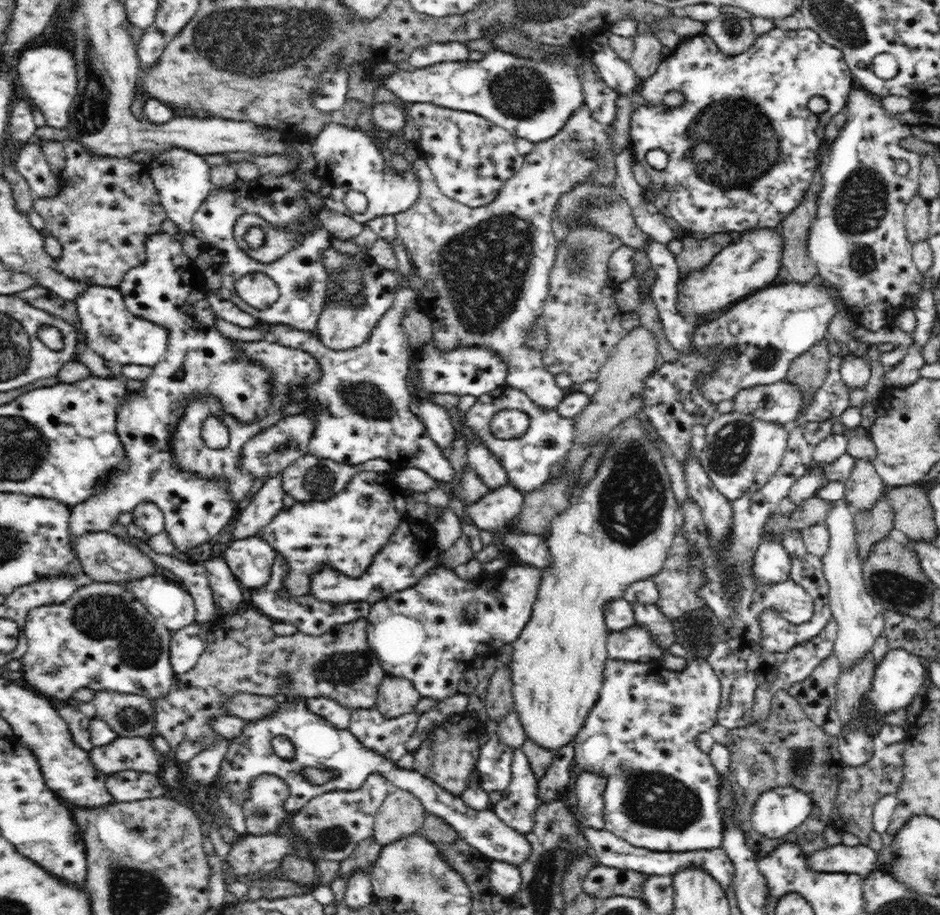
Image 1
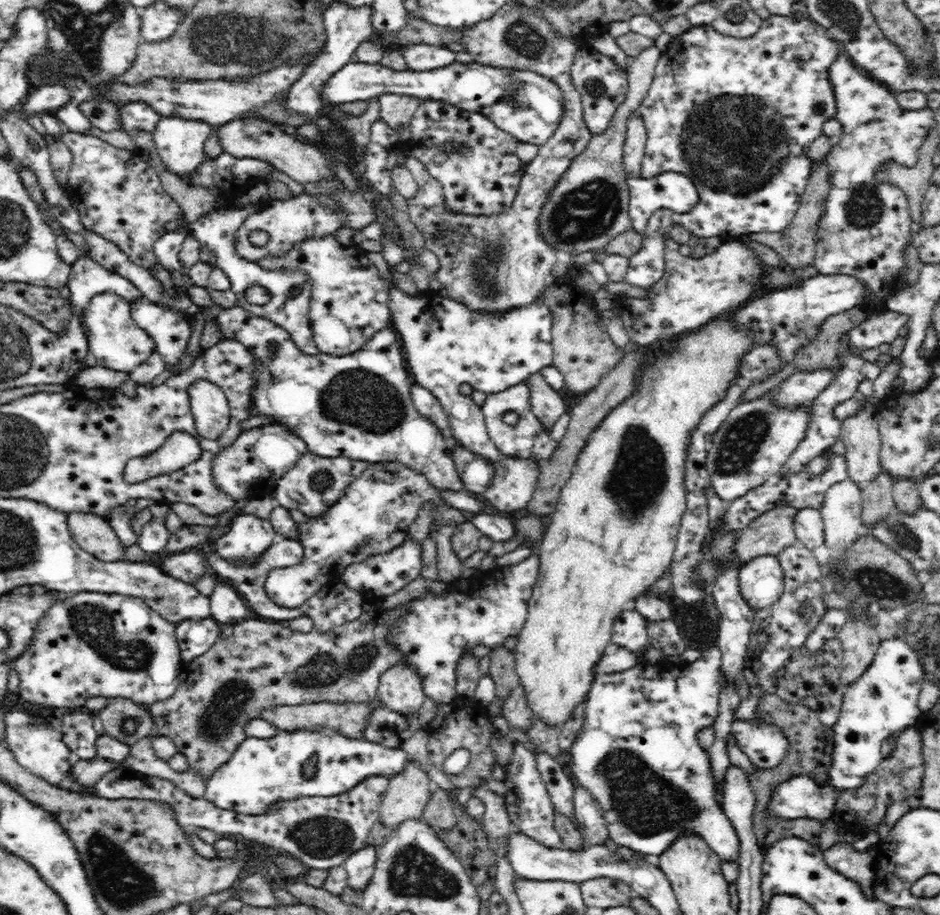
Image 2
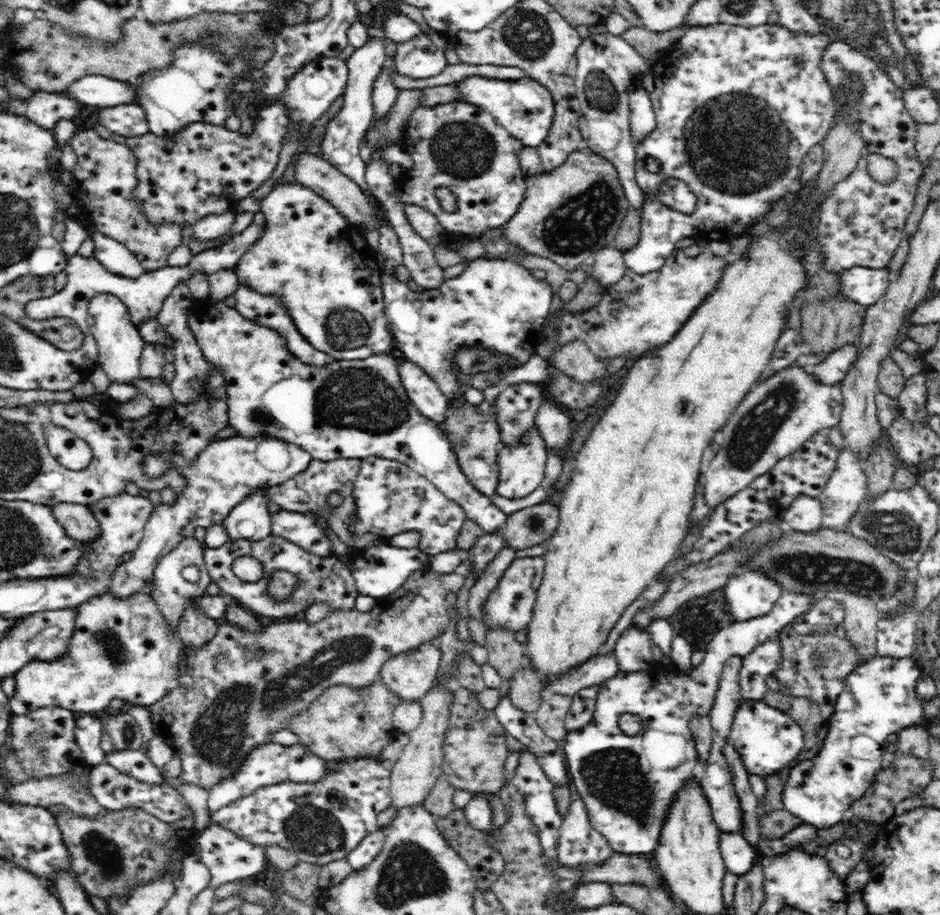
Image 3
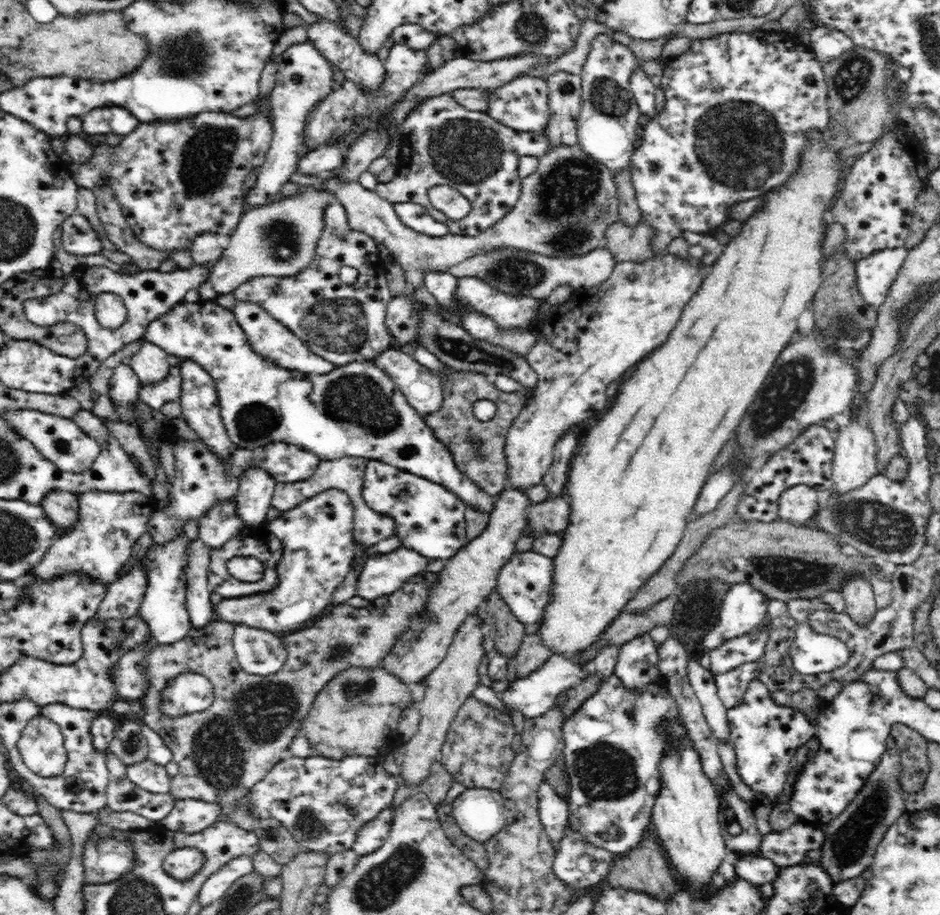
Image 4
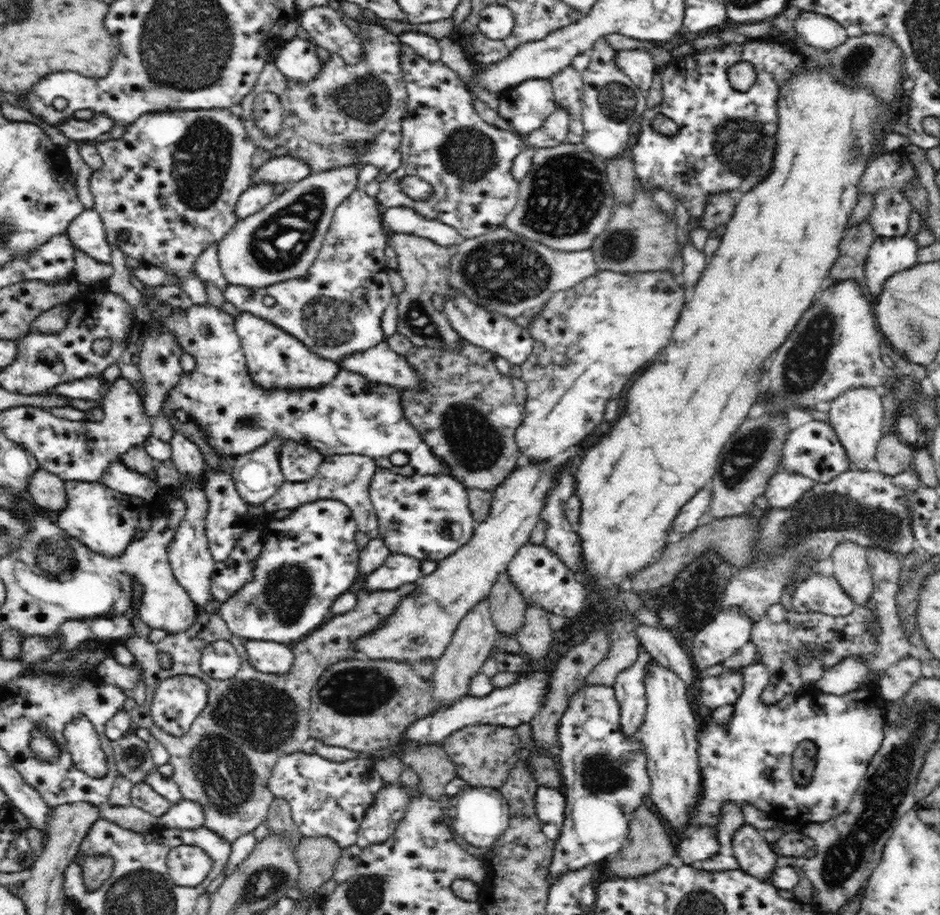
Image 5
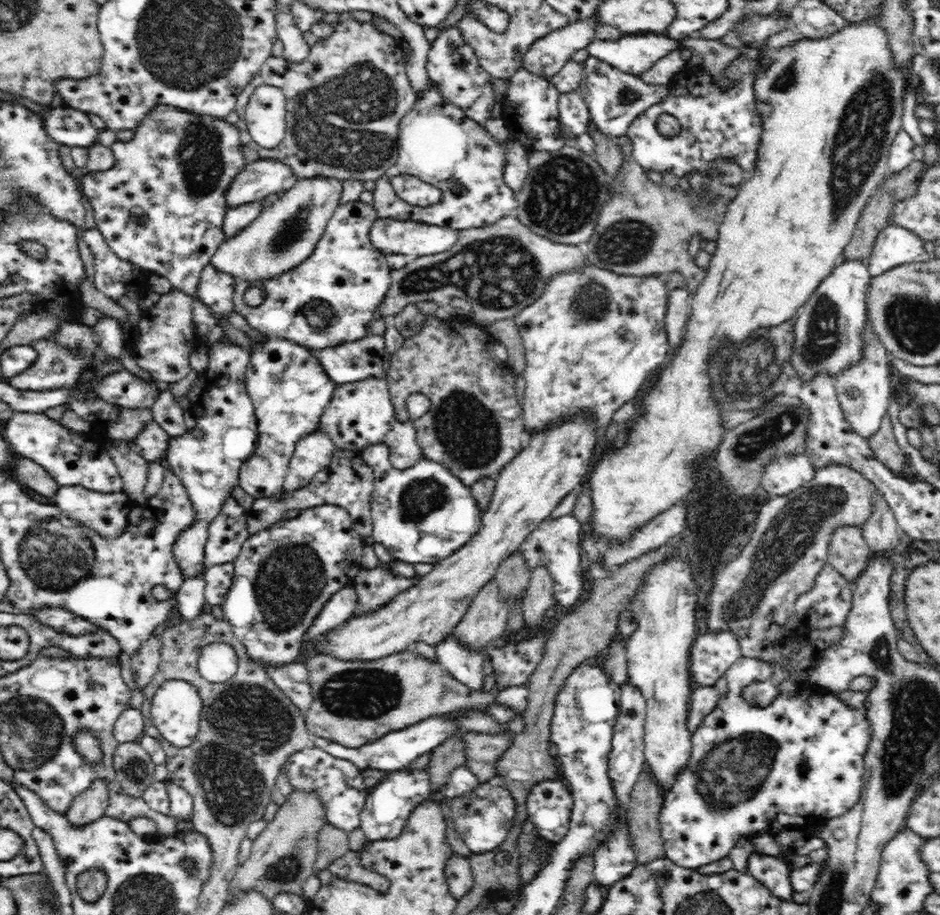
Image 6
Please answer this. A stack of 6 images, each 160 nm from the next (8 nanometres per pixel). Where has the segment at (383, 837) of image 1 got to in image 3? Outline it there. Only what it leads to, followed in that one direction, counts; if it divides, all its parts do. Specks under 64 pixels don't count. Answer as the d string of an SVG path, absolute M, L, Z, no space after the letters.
M431 688L420 700L423 706L423 717L420 726L409 732L409 743L406 744L397 762L388 768L391 772L391 804L398 812L401 808L423 804L430 796L438 778L442 776L442 742L445 742L446 726L450 726L448 716L454 699L450 690Z

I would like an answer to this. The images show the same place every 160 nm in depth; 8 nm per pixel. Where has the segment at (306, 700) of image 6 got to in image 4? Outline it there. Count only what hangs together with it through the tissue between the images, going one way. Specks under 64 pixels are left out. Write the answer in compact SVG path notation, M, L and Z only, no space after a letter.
M236 622L232 626L233 647L242 670L268 676L282 668L286 662L286 647L282 645L279 634Z

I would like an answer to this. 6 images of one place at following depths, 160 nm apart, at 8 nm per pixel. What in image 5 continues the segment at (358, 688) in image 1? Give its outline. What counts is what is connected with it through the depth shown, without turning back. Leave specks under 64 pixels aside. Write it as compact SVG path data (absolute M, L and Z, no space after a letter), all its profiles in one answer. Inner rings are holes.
M420 580L396 590L368 592L364 587L356 590L357 603L352 610L329 616L316 630L292 646L294 660L286 674L258 672L248 662L244 649L246 640L232 634L226 621L218 613L211 614L208 610L196 612L195 621L188 630L167 634L160 642L153 643L135 634L124 642L134 660L141 665L146 685L145 701L128 713L136 726L148 728L165 746L170 754L169 764L174 768L171 778L179 787L183 800L203 806L205 828L231 844L265 823L269 806L274 800L268 786L276 762L282 755L298 753L311 737L308 710L311 690L318 679L333 663L361 658L352 643L361 635L376 631L397 609L401 599L412 594L417 586L420 586ZM216 640L228 640L240 655L240 668L232 678L216 680L206 676L200 668L202 650ZM160 652L169 655L171 664L168 668L158 660ZM178 674L204 679L209 686L209 701L186 734L172 736L156 726L150 707L157 686L166 678Z

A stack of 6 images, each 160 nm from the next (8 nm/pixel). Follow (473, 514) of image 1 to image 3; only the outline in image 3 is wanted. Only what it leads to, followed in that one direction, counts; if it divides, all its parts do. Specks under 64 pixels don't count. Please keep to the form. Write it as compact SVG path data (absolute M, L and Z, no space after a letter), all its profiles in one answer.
M535 426L518 439L512 447L502 446L498 454L499 485L496 487L498 495L516 500L532 494L544 480L547 466L547 444L543 435Z

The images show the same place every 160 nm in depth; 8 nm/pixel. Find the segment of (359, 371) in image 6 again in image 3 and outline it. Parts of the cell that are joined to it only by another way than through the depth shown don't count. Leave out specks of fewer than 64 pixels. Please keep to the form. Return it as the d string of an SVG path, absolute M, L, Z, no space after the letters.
M403 359L398 360L398 370L404 388L418 413L438 424L445 422L450 399L440 392L422 367Z

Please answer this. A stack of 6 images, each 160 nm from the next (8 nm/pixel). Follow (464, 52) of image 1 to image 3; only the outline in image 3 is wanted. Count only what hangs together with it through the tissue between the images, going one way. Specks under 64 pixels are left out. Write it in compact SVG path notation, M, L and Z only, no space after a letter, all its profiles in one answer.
M426 34L414 35L396 44L396 72L410 78L433 78L449 65L445 52L437 48Z

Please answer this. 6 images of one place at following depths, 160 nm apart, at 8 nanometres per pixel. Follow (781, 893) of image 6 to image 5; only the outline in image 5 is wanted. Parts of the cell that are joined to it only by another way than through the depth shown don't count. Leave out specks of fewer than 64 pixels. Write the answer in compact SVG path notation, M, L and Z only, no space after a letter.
M746 824L735 831L730 844L740 870L762 881L770 881L770 874L779 862L762 831Z

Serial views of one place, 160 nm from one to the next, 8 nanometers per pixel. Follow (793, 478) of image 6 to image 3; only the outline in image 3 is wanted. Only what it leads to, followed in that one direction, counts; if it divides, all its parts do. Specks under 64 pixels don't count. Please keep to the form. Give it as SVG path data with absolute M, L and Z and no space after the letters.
M799 495L782 514L788 528L803 533L811 533L823 528L822 505L819 499Z

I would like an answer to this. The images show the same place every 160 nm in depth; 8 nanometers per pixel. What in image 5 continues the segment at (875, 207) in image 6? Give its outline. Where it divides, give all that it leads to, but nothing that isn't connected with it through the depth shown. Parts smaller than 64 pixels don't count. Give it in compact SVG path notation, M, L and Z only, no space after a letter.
M866 220L852 230L845 231L839 244L840 256L832 265L829 275L833 284L849 279L854 279L858 284L865 283L864 264L875 239L875 230L872 230L871 223Z

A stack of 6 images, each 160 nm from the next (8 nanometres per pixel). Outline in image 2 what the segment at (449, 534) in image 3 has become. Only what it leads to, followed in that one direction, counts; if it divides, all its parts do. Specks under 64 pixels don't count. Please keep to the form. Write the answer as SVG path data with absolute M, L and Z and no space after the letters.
M372 463L358 478L354 478L354 482L333 505L328 506L324 514L306 515L305 521L296 523L299 537L295 540L302 545L303 560L270 571L265 582L270 600L280 606L300 606L324 585L338 578L347 566L364 563L368 556L382 556L400 546L424 502L437 504L433 510L433 524L457 526L466 522L460 510L442 501L439 489L424 475L402 463Z

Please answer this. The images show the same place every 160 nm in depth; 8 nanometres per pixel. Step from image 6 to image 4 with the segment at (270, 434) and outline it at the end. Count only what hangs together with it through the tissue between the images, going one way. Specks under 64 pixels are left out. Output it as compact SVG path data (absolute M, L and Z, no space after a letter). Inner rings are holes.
M236 301L233 312L238 325L244 329L252 349L258 355L262 355L266 359L270 359L270 361L276 361L287 370L297 370L304 375L326 374L330 370L334 370L335 364L310 351L308 346L302 340L299 340L289 328L278 323L274 317L268 315L268 312L261 309L259 305L252 302ZM258 467L245 469L235 496L236 515L245 528L265 529L276 483L268 471Z

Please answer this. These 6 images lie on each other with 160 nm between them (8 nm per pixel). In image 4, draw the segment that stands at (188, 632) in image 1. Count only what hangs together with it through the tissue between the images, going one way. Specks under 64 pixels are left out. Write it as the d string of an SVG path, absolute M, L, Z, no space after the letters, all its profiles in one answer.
M201 539L191 541L189 544L190 556L185 568L187 578L186 609L192 629L204 628L212 622L214 612L213 602L210 598L212 591L208 584L208 564L210 563L210 548Z

